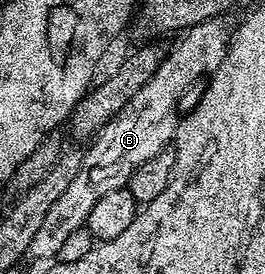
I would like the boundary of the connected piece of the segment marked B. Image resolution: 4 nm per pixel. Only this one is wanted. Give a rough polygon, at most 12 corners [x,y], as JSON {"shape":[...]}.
{"shape":[[196,23],[85,150],[29,256],[57,258],[108,191],[173,142],[232,25]]}

